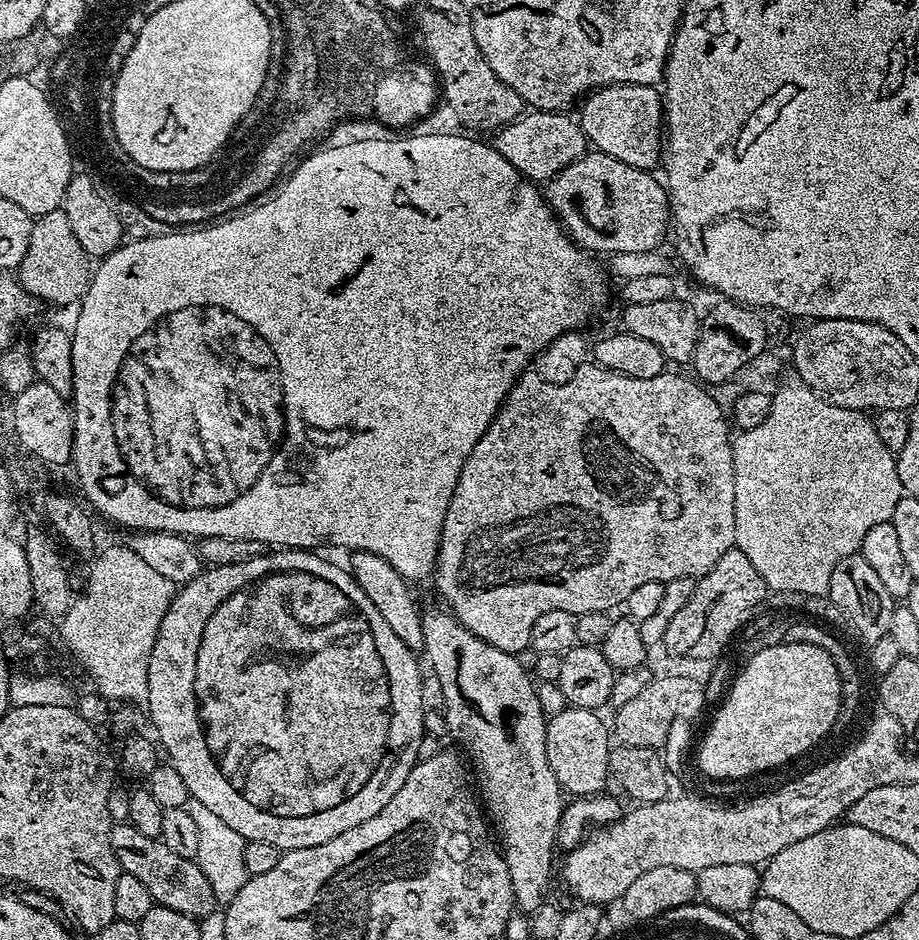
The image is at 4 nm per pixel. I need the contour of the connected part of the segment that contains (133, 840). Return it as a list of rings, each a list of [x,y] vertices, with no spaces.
[[[130,823],[113,824],[110,846],[120,863],[121,872],[134,874],[150,890],[153,901],[159,907],[178,910],[180,914],[203,918],[217,911],[218,901],[209,879],[199,869],[195,860],[187,860],[174,854],[159,838],[149,838]]]

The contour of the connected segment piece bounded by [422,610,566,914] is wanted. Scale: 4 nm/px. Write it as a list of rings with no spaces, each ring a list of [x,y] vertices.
[[[447,610],[425,611],[422,634],[422,652],[432,663],[431,675],[442,682],[448,736],[461,744],[466,756],[468,751],[483,811],[498,837],[506,870],[510,870],[516,908],[531,914],[546,902],[544,895],[552,880],[552,847],[558,844],[560,813],[566,807],[558,778],[546,758],[546,715],[538,702],[537,685],[513,653],[482,642]]]

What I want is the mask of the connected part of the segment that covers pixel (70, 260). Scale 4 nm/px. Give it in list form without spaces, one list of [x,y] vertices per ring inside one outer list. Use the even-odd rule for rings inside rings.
[[[63,207],[33,219],[30,246],[26,248],[26,258],[22,258],[20,263],[18,279],[36,301],[41,305],[75,305],[88,293],[93,271],[93,257],[88,256],[86,250],[82,250],[82,242],[78,242]]]

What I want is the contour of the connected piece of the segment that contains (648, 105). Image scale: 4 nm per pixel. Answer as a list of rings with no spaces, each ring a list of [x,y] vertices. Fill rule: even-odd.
[[[607,84],[605,88],[597,88],[583,97],[582,103],[579,105],[580,116],[578,115],[578,123],[584,132],[584,137],[587,138],[589,145],[595,151],[605,152],[613,158],[618,158],[619,162],[626,162],[629,166],[634,166],[643,169],[655,169],[661,163],[662,149],[666,144],[666,117],[664,114],[664,97],[659,87],[650,84]]]

